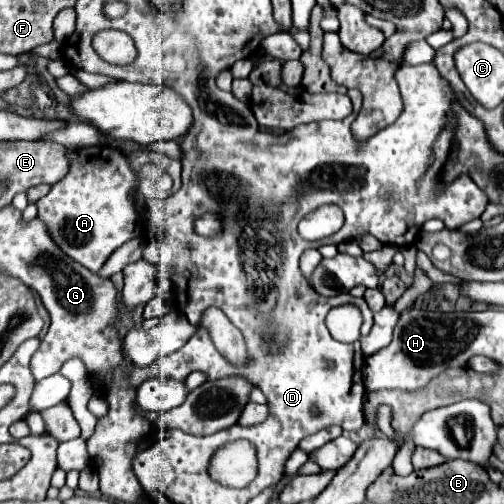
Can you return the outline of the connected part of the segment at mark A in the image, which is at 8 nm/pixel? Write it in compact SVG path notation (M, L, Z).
M89 146L84 149L72 149L70 151L70 169L66 177L62 177L58 183L52 185L50 193L42 197L36 207L38 207L38 219L48 227L48 233L52 241L74 261L84 265L86 269L98 273L106 259L126 241L138 237L142 233L142 219L134 209L132 193L140 185L140 175L132 169L130 161L126 155L114 147Z

